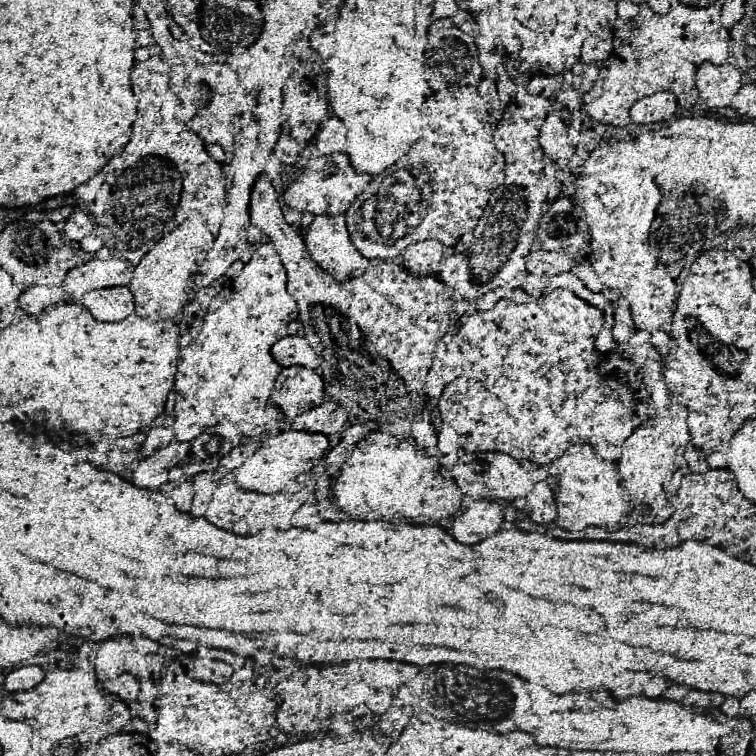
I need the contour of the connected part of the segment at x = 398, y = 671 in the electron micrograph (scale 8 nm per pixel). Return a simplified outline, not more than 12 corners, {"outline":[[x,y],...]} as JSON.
{"outline":[[362,660],[362,680],[396,688],[418,666],[398,660]]}

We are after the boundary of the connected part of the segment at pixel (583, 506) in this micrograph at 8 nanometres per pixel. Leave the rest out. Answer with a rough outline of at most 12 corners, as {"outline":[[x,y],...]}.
{"outline":[[588,444],[550,474],[560,526],[614,528],[626,514],[616,468]]}

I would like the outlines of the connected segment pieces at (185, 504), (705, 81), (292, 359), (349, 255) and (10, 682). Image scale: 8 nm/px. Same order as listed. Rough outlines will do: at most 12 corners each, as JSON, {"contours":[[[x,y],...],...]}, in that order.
{"contours":[[[180,482],[170,500],[182,512],[190,510],[192,484]],[[728,64],[694,70],[698,98],[726,108],[742,88],[740,72]],[[286,334],[272,344],[280,366],[318,366],[302,336]],[[322,212],[304,232],[312,260],[336,280],[368,260],[348,242],[342,216]],[[20,664],[4,680],[8,692],[34,688],[44,678],[38,664]]]}

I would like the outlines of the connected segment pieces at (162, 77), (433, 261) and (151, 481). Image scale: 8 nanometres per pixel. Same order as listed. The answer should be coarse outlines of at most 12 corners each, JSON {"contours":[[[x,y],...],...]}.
{"contours":[[[166,58],[132,70],[128,144],[76,188],[138,262],[226,196],[222,164],[160,114]],[[418,240],[402,252],[406,270],[428,274],[442,258],[436,240]],[[170,442],[134,470],[134,484],[158,490],[178,466],[188,442]]]}

